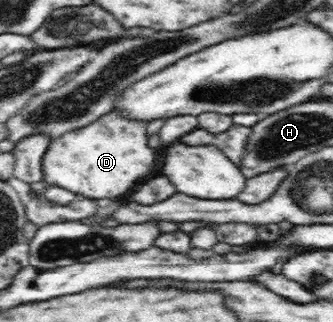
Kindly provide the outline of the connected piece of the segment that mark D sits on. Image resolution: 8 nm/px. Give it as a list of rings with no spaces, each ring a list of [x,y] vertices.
[[[115,108],[88,126],[67,132],[64,138],[50,142],[44,153],[41,169],[46,182],[86,198],[118,198],[126,194],[162,164],[158,150],[150,148],[150,121],[126,117]]]

